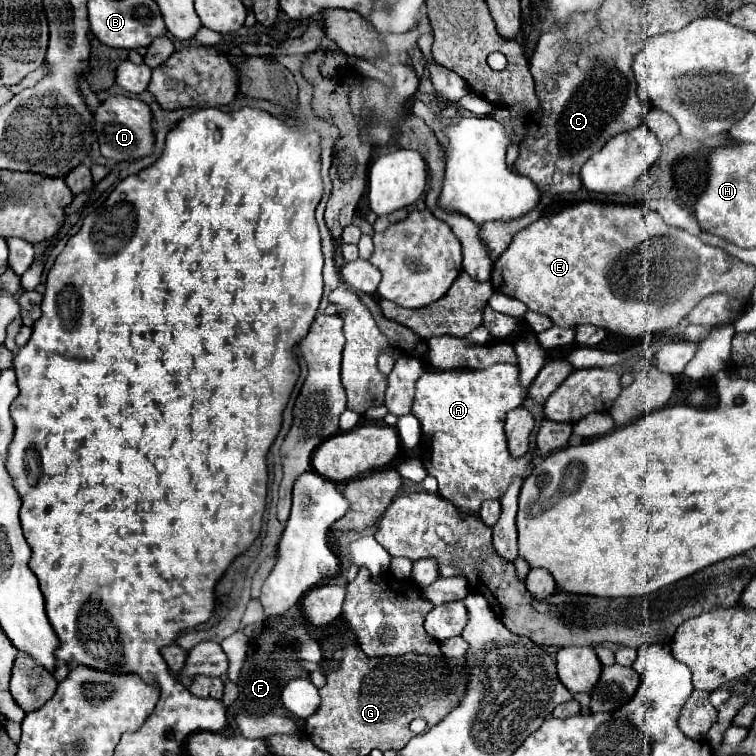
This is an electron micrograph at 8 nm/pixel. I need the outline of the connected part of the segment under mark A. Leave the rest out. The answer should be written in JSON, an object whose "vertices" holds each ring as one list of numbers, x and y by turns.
{"vertices":[[491,365,487,369,467,371,425,371,415,383,413,415,421,423,421,455,429,475,439,481,439,495,449,499,463,513,477,513,483,499,499,499,515,475,527,477,531,471,531,455,513,459,507,449,503,419,523,403,517,365]]}

